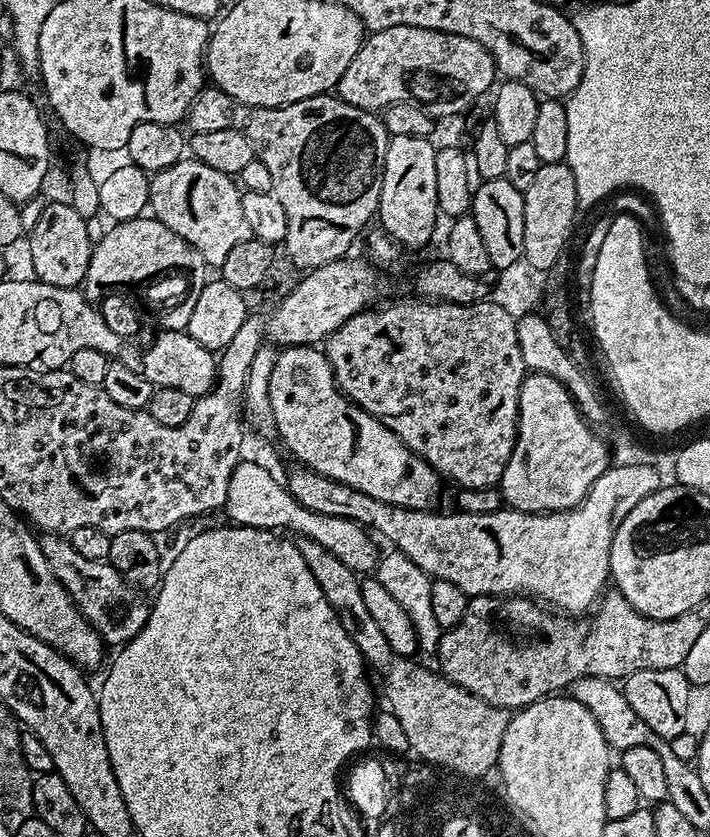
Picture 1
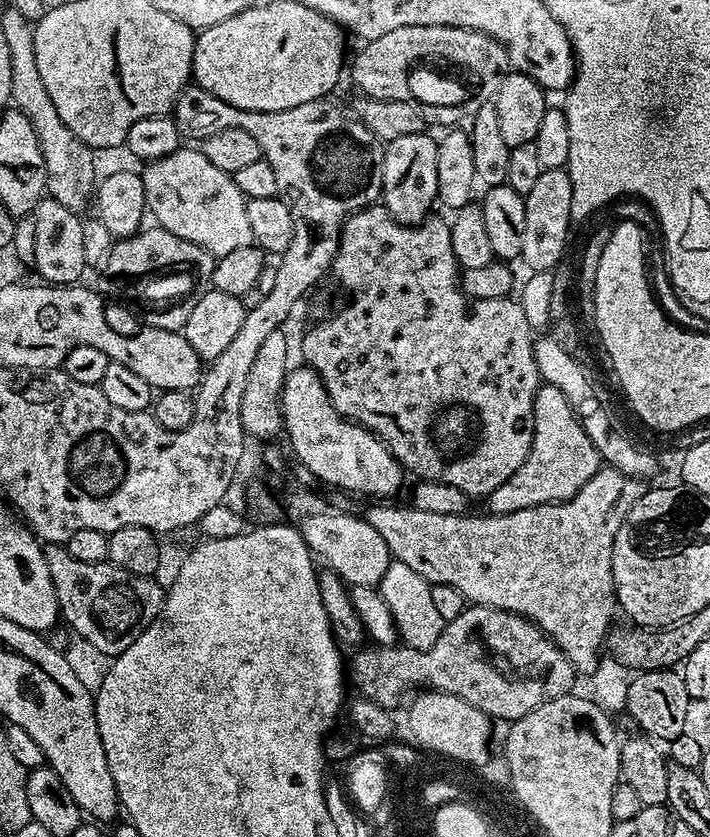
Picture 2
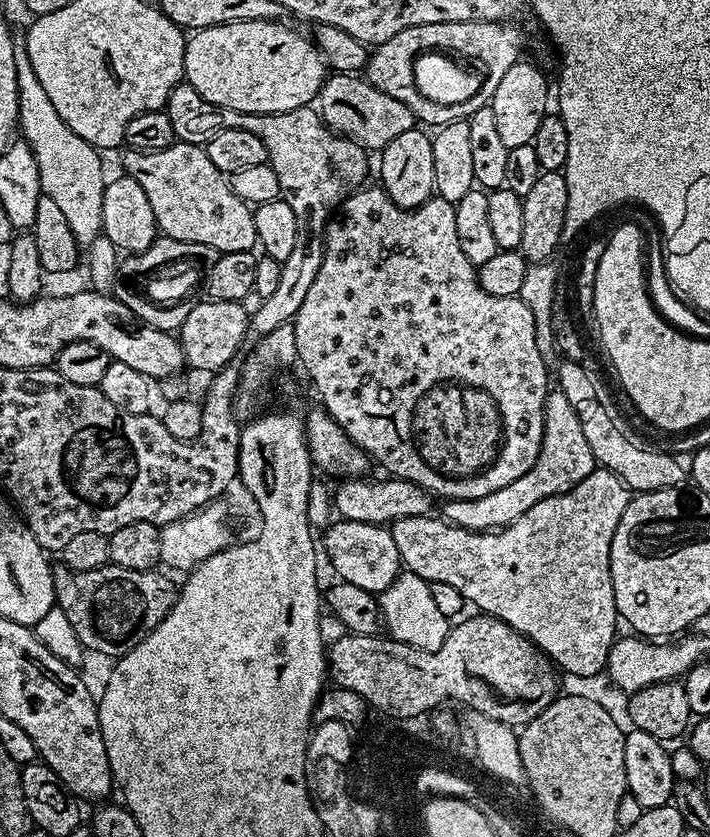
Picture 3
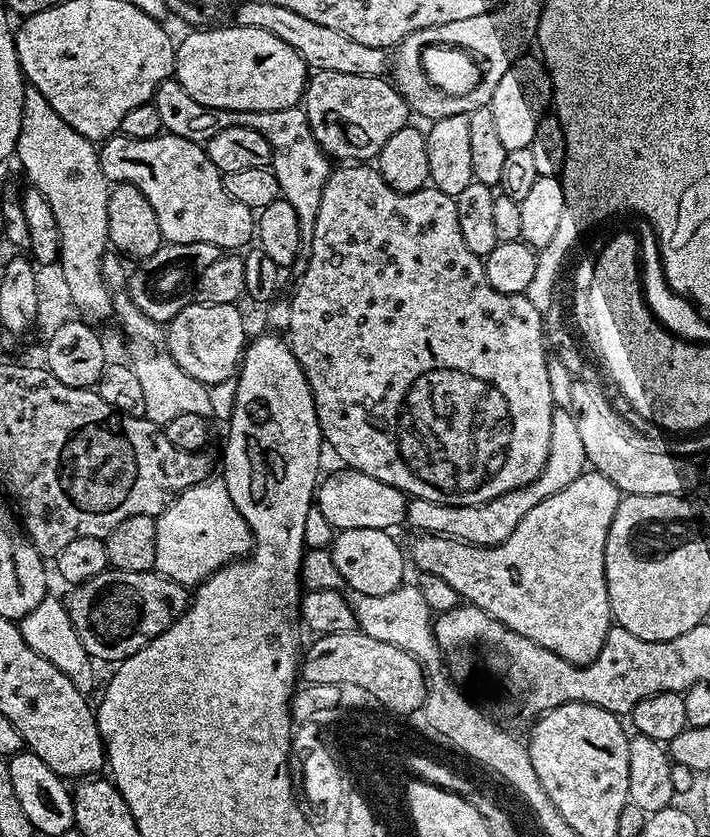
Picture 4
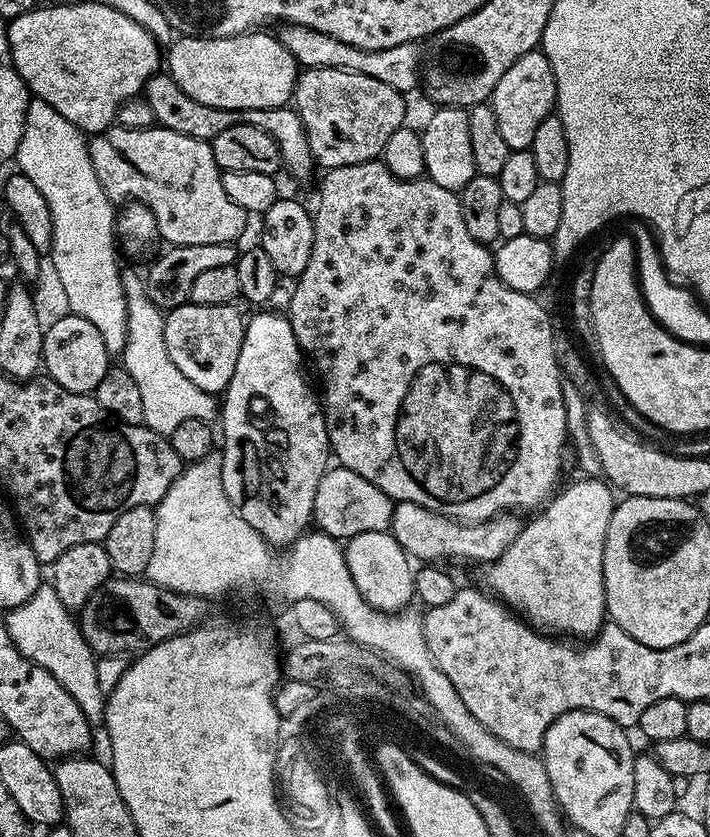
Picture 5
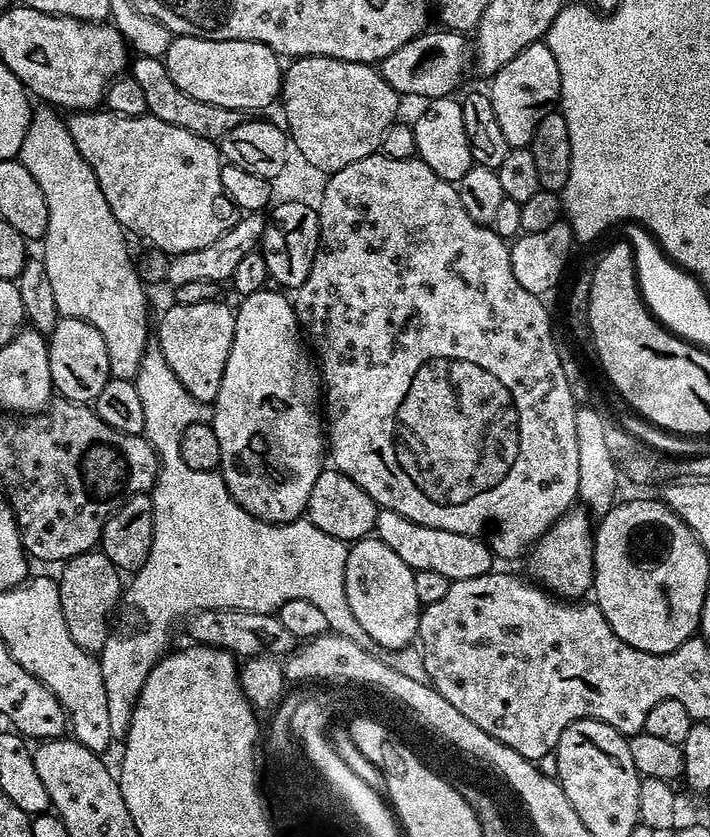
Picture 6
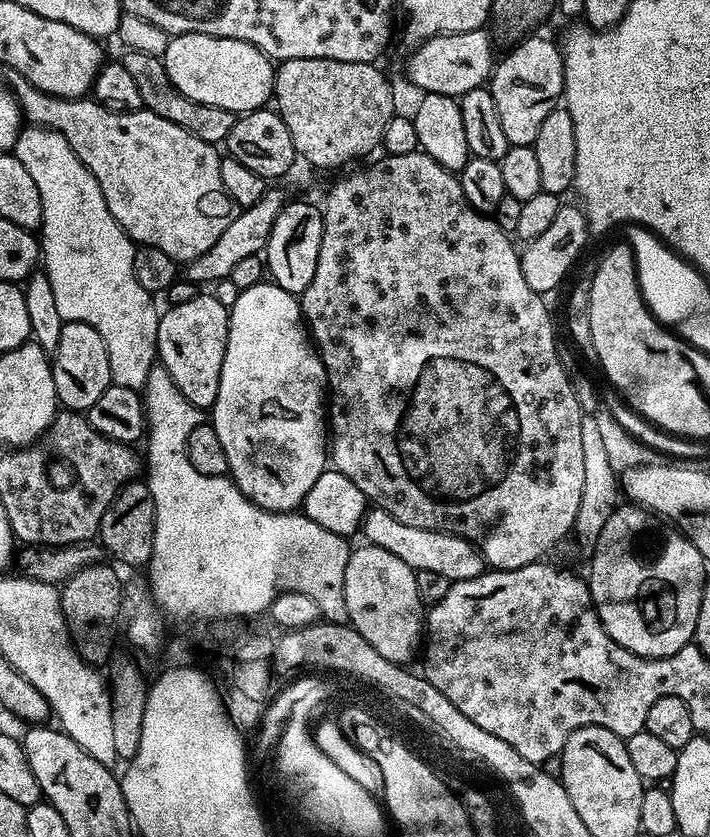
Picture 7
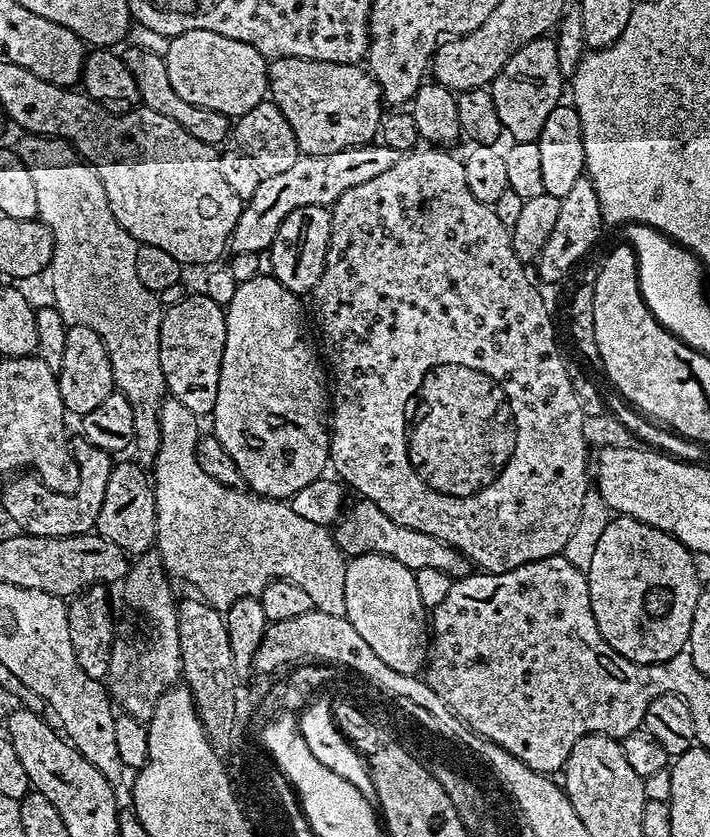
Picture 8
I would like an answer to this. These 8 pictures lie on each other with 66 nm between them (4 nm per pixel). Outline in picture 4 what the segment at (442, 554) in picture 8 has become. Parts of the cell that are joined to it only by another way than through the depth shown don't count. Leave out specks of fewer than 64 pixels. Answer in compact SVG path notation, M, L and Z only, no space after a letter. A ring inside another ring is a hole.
M557 407L550 420L550 454L546 458L546 466L534 482L522 486L518 490L510 490L498 498L485 504L474 506L450 506L435 504L415 498L408 501L407 527L417 528L415 531L430 536L448 536L452 540L461 540L467 544L478 546L494 546L506 542L510 534L514 534L514 526L538 506L550 494L558 494L558 490L566 490L574 478L578 478L589 467L586 449L582 447L582 438L578 434L578 422L571 411Z

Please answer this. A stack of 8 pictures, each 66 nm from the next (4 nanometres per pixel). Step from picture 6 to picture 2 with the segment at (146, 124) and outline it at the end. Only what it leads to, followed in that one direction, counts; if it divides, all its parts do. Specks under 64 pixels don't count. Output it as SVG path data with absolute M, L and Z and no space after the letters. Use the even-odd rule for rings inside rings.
M188 146L180 147L177 152L170 154L161 160L151 161L148 168L142 172L145 184L145 202L147 211L153 216L159 227L170 230L178 238L186 238L186 242L194 242L202 250L208 252L209 257L219 258L238 250L242 246L250 246L254 243L250 230L250 217L246 214L248 200L238 190L238 186L232 181L229 173L218 170L210 158L206 158L203 151L196 152Z

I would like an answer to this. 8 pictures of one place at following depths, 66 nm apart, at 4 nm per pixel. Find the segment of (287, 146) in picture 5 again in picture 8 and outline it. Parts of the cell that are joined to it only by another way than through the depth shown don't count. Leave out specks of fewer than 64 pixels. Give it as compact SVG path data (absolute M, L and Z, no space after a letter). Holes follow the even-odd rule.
M137 48L125 53L122 56L124 65L126 70L130 70L130 74L134 74L134 82L138 82L138 87L142 90L144 107L154 110L154 114L162 114L162 118L170 118L170 122L178 122L182 130L190 130L194 138L207 144L220 146L223 145L223 140L225 143L231 137L234 118L222 110L214 110L210 106L202 106L198 102L190 102L190 98L185 98L170 78L165 57L146 54L146 50Z

